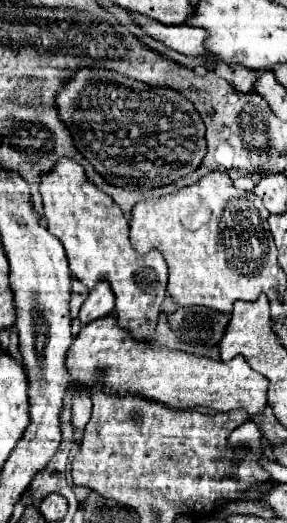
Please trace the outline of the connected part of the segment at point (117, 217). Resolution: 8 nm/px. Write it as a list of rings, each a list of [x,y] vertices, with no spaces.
[[[60,159],[52,173],[42,175],[40,181],[40,193],[44,199],[44,215],[46,215],[46,229],[58,237],[66,249],[72,277],[82,281],[88,289],[94,289],[98,281],[108,281],[112,287],[112,293],[116,297],[116,319],[122,329],[130,331],[134,341],[152,341],[154,329],[160,315],[160,305],[166,297],[166,281],[168,281],[168,267],[158,251],[150,251],[146,255],[138,255],[128,239],[128,219],[124,217],[122,209],[94,183],[90,183],[84,175],[84,169],[72,161],[72,159]]]

